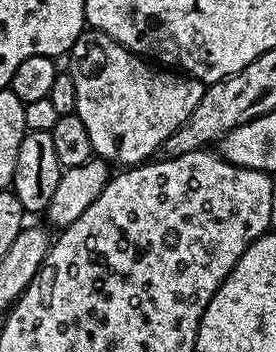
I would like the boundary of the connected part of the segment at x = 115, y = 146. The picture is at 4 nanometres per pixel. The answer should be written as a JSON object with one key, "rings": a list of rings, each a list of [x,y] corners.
{"rings":[[[92,30],[82,32],[80,38],[69,49],[67,56],[68,59],[73,59],[71,75],[75,82],[77,99],[75,115],[83,122],[83,126],[87,126],[87,134],[91,134],[94,153],[106,162],[121,164],[117,166],[136,166],[148,161],[154,155],[152,152],[156,148],[158,151],[166,138],[179,125],[187,122],[187,118],[191,118],[191,110],[199,106],[199,98],[203,98],[206,90],[206,85],[200,80],[188,74],[178,74],[173,70],[162,70],[148,59],[136,56],[134,52],[127,50],[102,32]]]}

